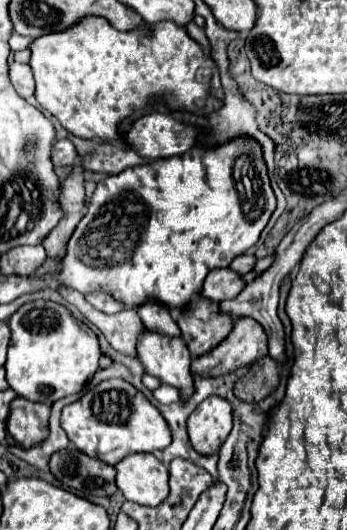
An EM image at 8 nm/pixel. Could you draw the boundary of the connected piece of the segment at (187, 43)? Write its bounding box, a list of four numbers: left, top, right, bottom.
[29,16,223,144]

